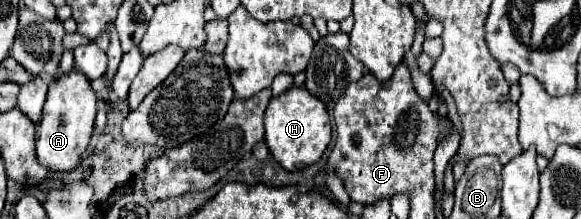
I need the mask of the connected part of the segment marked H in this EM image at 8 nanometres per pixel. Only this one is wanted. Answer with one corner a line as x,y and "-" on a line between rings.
291,86
281,96
271,98
265,110
265,144
285,170
299,170
315,164
331,142
331,120
325,104
305,88

